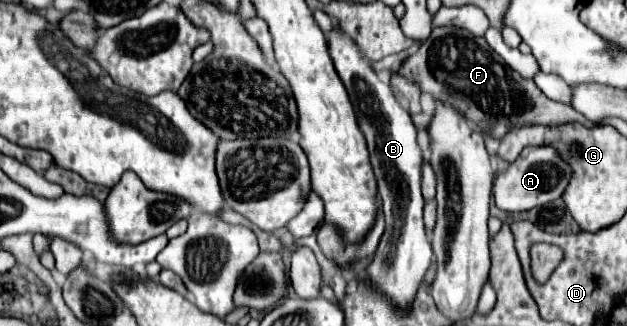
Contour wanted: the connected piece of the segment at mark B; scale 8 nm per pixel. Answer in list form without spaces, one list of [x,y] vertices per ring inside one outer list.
[[[334,27],[330,33],[326,33],[328,51],[332,61],[336,63],[336,71],[350,95],[350,101],[354,105],[358,125],[368,141],[370,161],[376,171],[378,179],[378,193],[384,201],[384,217],[386,217],[386,231],[380,239],[380,245],[376,249],[374,261],[366,269],[368,279],[384,293],[388,299],[400,307],[406,309],[408,303],[414,301],[414,295],[418,291],[418,285],[422,283],[430,261],[432,261],[432,247],[428,241],[428,235],[424,231],[422,221],[422,149],[416,141],[416,127],[408,115],[408,111],[396,101],[392,89],[388,83],[382,83],[372,69],[372,63],[366,59],[366,55],[344,35],[340,27]]]

